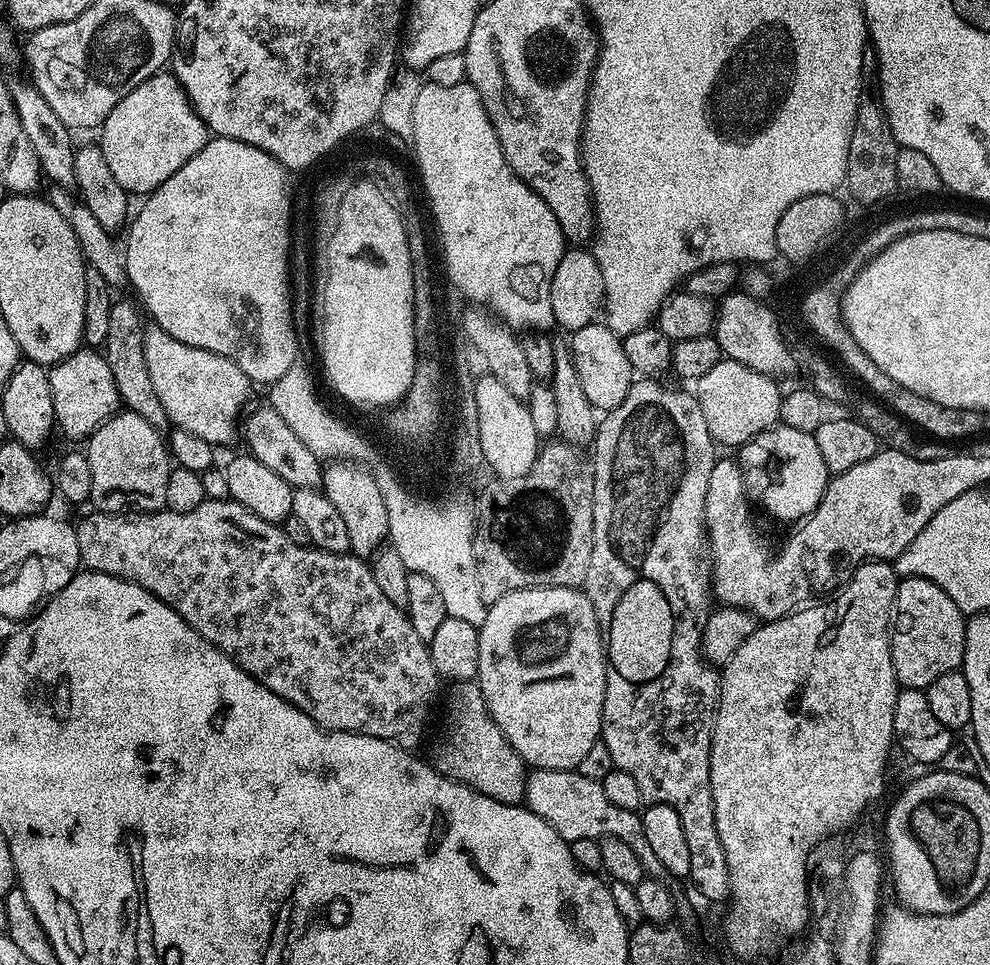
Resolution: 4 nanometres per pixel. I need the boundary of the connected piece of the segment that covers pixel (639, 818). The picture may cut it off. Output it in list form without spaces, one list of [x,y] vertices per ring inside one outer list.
[[[532,768],[524,782],[523,803],[531,812],[538,814],[566,841],[594,840],[601,841],[606,836],[622,838],[634,854],[638,854],[638,862],[642,862],[645,873],[651,879],[667,881],[669,879],[666,866],[658,862],[650,842],[646,842],[644,817],[639,811],[622,810],[622,806],[614,806],[610,798],[606,798],[606,790],[602,790],[600,781],[582,778],[575,770],[550,770],[549,768]]]

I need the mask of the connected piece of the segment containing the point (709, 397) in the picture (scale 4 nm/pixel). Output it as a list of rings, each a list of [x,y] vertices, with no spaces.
[[[722,358],[718,366],[702,374],[702,378],[694,382],[694,395],[713,441],[736,450],[768,428],[777,427],[782,388],[776,384],[779,383],[773,377],[727,358]]]

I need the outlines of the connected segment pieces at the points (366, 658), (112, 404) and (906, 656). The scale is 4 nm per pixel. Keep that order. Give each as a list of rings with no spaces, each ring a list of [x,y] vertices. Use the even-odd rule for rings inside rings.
[[[229,498],[227,500],[209,500],[204,499],[198,506],[194,506],[194,510],[189,512],[170,512],[161,510],[158,512],[138,512],[135,510],[129,511],[127,514],[117,514],[114,512],[98,512],[95,510],[89,511],[89,516],[84,516],[78,520],[76,524],[76,533],[78,534],[78,554],[80,555],[81,565],[89,572],[101,572],[102,574],[110,574],[116,576],[120,580],[133,580],[138,586],[142,586],[150,594],[154,594],[162,602],[166,602],[166,606],[170,606],[182,617],[183,620],[189,624],[192,629],[202,638],[209,640],[213,646],[224,652],[235,662],[243,672],[254,677],[259,684],[266,686],[274,694],[278,694],[278,698],[282,698],[286,702],[290,702],[298,710],[302,710],[307,716],[321,728],[330,732],[353,732],[354,734],[366,734],[370,738],[382,738],[386,742],[390,742],[399,748],[407,748],[409,750],[416,750],[416,747],[424,740],[424,731],[428,728],[428,719],[432,716],[432,707],[436,704],[436,691],[442,687],[442,681],[437,676],[434,670],[434,662],[428,653],[428,646],[426,641],[418,638],[418,634],[414,631],[414,626],[410,626],[410,618],[407,611],[398,606],[394,606],[394,602],[390,602],[390,598],[386,598],[386,594],[382,594],[381,588],[378,587],[378,582],[374,582],[374,574],[371,567],[361,557],[353,556],[348,552],[327,552],[315,546],[303,548],[298,546],[298,542],[290,542],[290,538],[286,538],[283,527],[266,522],[262,518],[258,518],[258,514],[250,514],[250,510],[246,510],[235,500]]]
[[[81,346],[77,352],[62,358],[48,368],[50,394],[54,398],[56,428],[68,440],[87,441],[92,431],[121,411],[120,395],[110,374],[108,359],[103,351]]]
[[[905,576],[896,586],[890,639],[897,685],[927,690],[930,682],[963,665],[966,616],[954,606],[954,602],[950,602],[950,594],[934,582],[921,576]]]

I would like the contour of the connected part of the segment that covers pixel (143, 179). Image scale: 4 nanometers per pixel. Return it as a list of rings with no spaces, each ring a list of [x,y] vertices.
[[[168,70],[146,78],[146,82],[123,96],[100,125],[98,135],[98,145],[110,173],[129,194],[147,194],[162,186],[170,174],[182,170],[210,139],[207,126],[198,118],[184,88]]]

